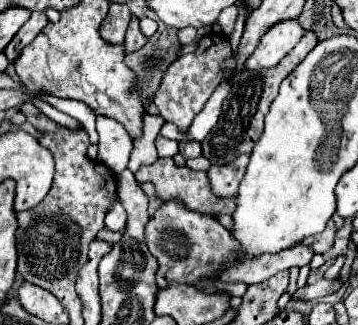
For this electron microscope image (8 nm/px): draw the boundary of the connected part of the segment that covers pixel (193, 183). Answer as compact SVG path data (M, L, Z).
M159 158L151 166L141 166L139 172L135 172L135 178L139 184L153 182L155 194L161 204L169 202L169 200L181 200L183 204L187 204L189 210L211 214L211 216L213 214L233 214L235 206L237 206L237 198L215 198L211 184L209 184L209 178L207 178L207 172L197 172L187 166L177 166L173 162L173 158Z

